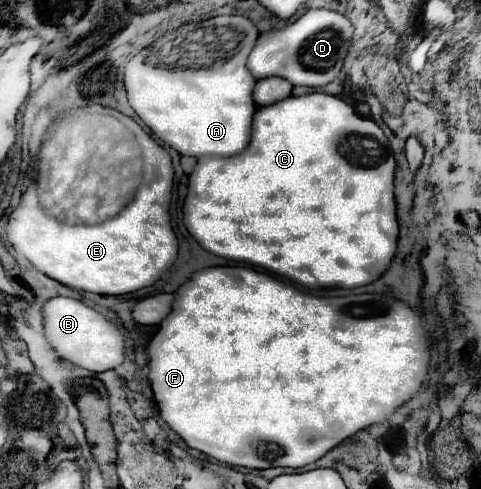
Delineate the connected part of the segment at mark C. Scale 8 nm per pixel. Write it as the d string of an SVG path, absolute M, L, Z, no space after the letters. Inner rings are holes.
M292 95L276 105L258 107L248 149L232 157L200 157L196 169L184 201L184 225L210 253L264 267L310 289L370 285L388 271L396 255L394 151L384 131L374 121L358 117L340 97Z

